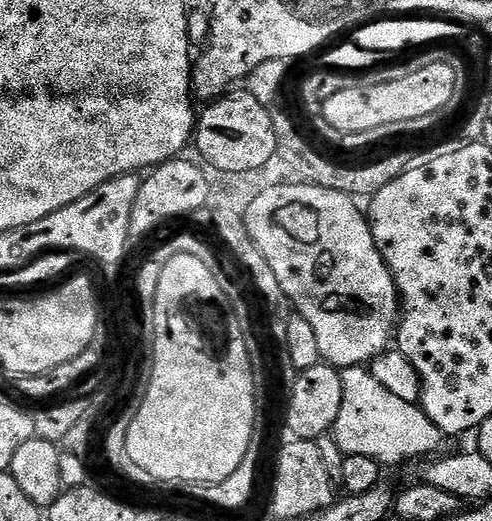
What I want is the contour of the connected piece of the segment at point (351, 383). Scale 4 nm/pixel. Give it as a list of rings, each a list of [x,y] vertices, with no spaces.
[[[366,366],[344,367],[341,371],[341,413],[337,413],[337,421],[333,428],[333,434],[337,445],[343,450],[344,456],[356,455],[357,457],[373,457],[381,465],[387,463],[403,463],[406,459],[419,459],[431,457],[435,451],[445,442],[443,432],[429,421],[419,403],[399,400],[394,393],[389,393],[378,383]]]

